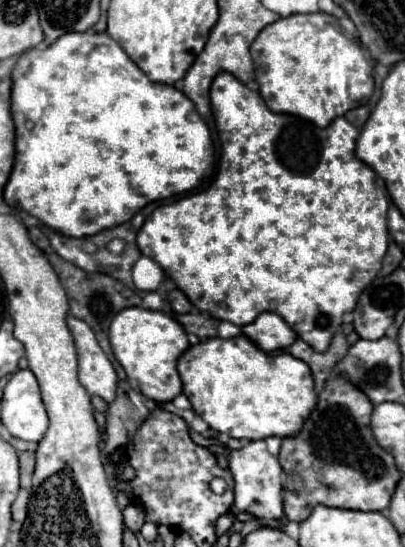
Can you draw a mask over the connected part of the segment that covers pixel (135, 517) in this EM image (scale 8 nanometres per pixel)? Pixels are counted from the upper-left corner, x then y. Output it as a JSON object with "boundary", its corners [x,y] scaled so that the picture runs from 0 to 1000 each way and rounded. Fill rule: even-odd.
{"boundary":[[[321,920],[311,931],[306,931],[306,956],[316,967],[326,971],[346,971],[346,963],[360,956],[360,938],[356,938],[356,927],[346,920]]]}

